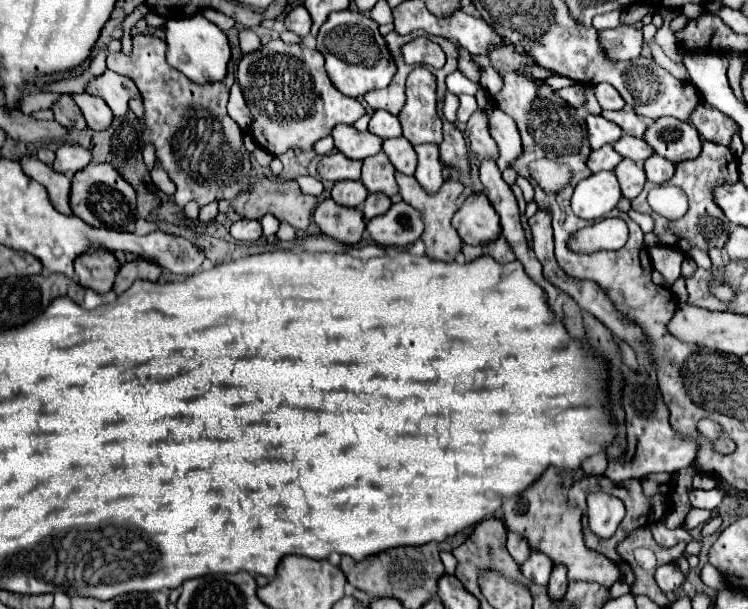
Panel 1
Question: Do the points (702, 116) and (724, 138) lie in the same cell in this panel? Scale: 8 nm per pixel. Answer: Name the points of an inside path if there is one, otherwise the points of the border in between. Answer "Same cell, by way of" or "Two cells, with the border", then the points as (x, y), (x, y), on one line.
Same cell, by way of (718, 120)

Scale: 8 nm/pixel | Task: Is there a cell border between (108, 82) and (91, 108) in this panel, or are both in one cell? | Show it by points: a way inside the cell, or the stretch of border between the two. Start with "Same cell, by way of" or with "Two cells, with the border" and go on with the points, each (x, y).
Two cells, with the border (85, 91), (88, 94), (102, 98), (110, 107), (110, 110), (112, 110), (115, 119)

